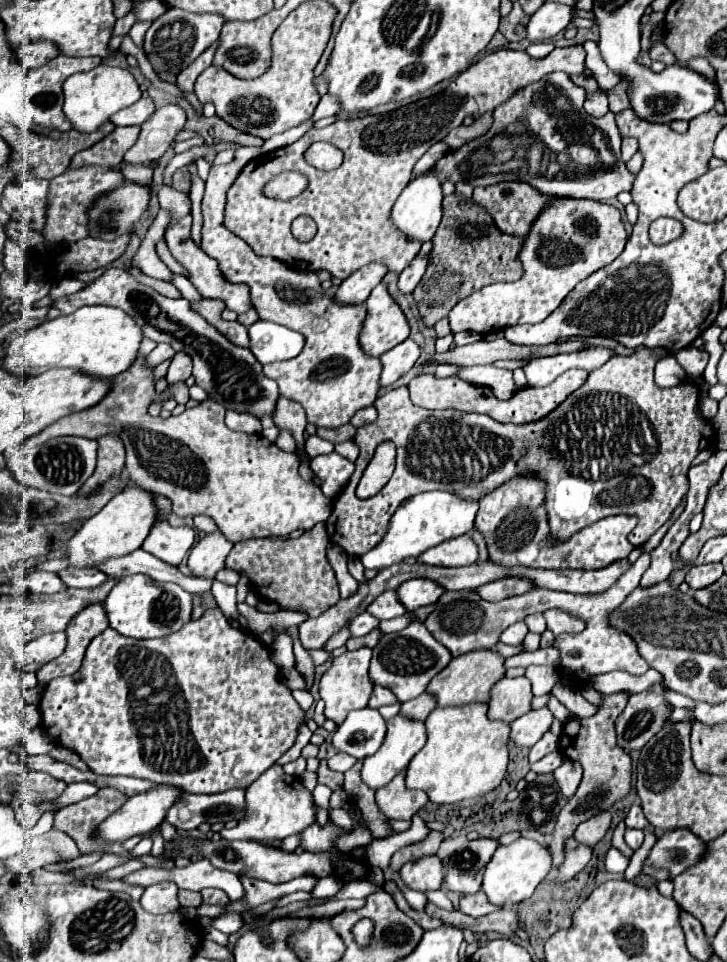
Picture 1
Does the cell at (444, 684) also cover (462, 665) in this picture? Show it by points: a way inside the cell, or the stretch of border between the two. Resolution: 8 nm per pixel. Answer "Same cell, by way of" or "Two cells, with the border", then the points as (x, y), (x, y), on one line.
Same cell, by way of (454, 677)

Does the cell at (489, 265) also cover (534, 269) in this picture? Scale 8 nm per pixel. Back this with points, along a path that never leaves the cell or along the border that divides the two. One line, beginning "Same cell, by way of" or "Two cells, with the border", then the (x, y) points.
Two cells, with the border (478, 291), (481, 288), (492, 286), (494, 283), (511, 283), (523, 277), (524, 268), (520, 259), (520, 251), (524, 241)

